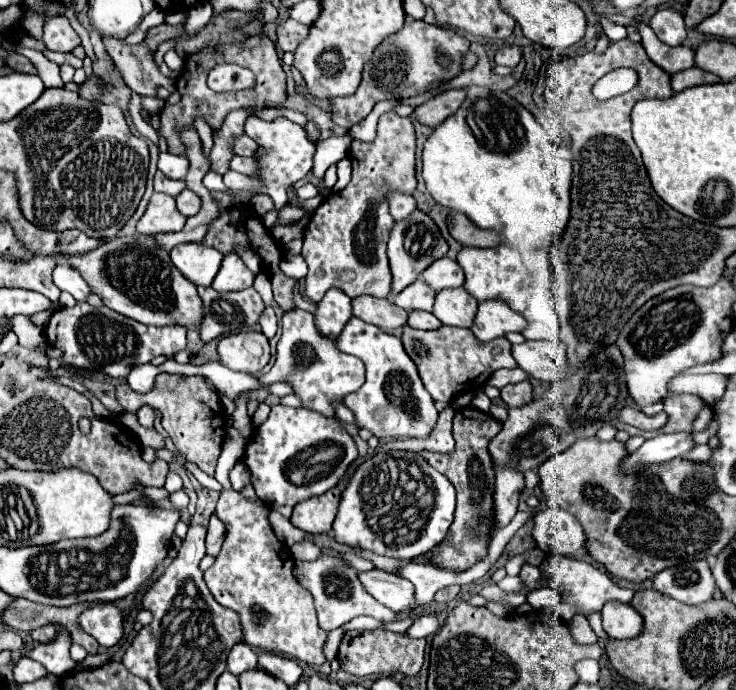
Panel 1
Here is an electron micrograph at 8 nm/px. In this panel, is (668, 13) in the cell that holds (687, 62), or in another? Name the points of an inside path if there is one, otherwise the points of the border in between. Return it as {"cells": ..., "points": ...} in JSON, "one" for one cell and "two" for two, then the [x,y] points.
{"cells":"two","points":[[649,24],[650,28],[652,28],[652,30],[654,31],[654,34],[656,34],[656,36],[664,44],[673,47],[683,45]]}

